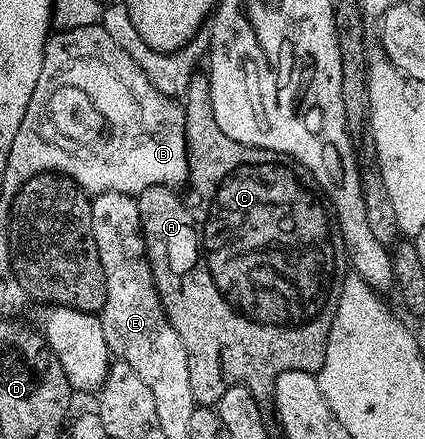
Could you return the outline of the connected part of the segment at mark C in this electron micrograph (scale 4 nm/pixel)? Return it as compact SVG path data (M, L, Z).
M193 73L182 95L182 105L188 142L210 142L208 148L196 146L196 152L204 152L206 160L202 166L194 166L204 170L196 170L192 175L214 182L208 190L202 190L204 194L200 192L200 200L220 198L220 204L212 206L212 212L216 212L216 224L206 224L208 214L212 212L202 210L196 212L194 218L198 216L202 220L202 230L214 230L214 240L218 240L218 266L214 266L214 272L206 272L206 264L194 256L196 286L186 288L194 292L186 296L162 296L160 302L174 332L182 336L182 348L186 348L190 368L190 392L194 392L194 400L199 405L212 406L229 384L247 386L253 394L260 396L277 376L287 370L301 370L307 374L323 371L324 346L328 343L340 293L350 270L350 259L344 249L344 237L331 201L325 197L315 175L309 173L307 167L286 153L230 140L230 136L218 128L207 73Z

